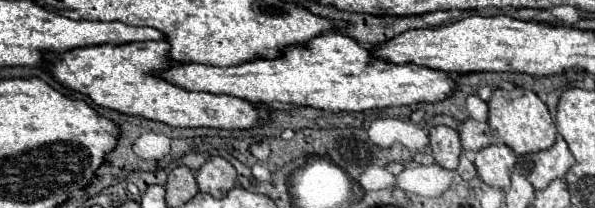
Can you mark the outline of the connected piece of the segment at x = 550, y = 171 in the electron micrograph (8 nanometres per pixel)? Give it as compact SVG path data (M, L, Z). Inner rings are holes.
M559 135L553 147L549 147L545 151L521 155L517 159L515 171L525 175L531 181L531 185L535 187L535 191L541 191L551 181L565 177L565 173L571 169L573 163L575 163L575 159L569 151L569 145Z

